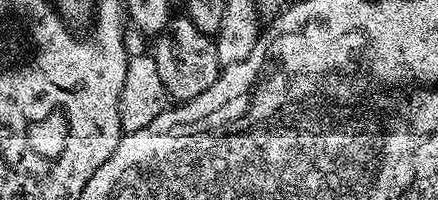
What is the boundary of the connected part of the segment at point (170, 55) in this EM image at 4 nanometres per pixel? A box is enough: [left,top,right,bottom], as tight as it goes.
[151,18,223,101]

